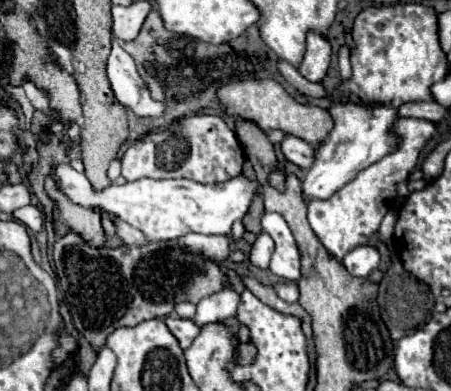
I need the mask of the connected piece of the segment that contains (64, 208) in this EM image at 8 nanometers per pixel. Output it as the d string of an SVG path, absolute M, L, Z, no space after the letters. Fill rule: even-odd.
M52 175L46 177L46 193L54 201L54 223L58 225L58 235L64 235L68 229L80 233L90 245L104 245L104 229L100 215L96 215L94 209L82 207L72 203L58 187L58 183L52 179Z

